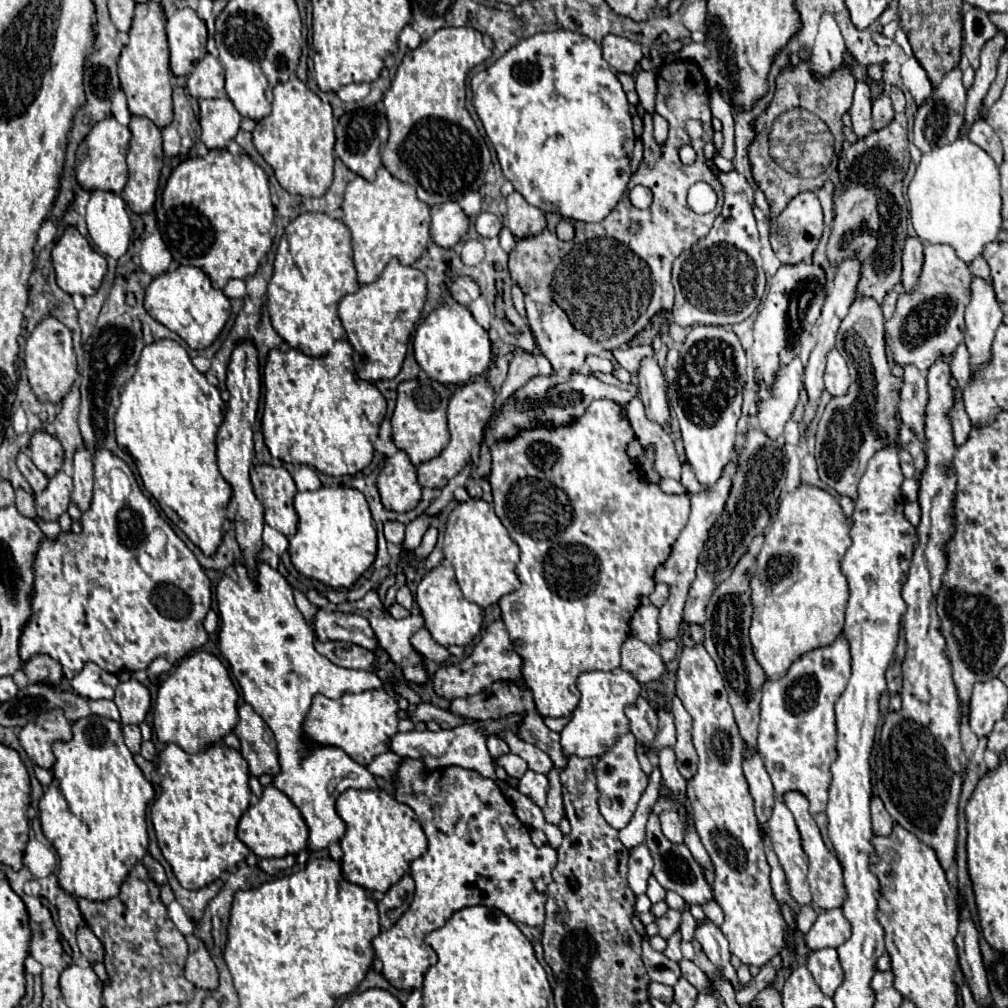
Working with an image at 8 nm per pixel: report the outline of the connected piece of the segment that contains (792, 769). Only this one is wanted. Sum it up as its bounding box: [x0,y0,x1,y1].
[758,635,850,813]

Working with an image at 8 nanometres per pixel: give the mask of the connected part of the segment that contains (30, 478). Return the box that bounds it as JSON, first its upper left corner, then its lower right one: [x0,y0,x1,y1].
[16,451,48,493]

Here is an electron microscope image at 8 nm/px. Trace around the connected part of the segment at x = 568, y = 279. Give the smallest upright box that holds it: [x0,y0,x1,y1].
[510,61,722,371]

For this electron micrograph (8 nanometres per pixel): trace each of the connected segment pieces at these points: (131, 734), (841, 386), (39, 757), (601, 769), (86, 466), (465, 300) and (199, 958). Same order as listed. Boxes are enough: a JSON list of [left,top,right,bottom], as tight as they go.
[[122,725,142,755],[824,349,850,397],[18,709,72,769],[596,733,648,829],[72,447,92,511],[450,277,480,305],[184,935,218,991]]

